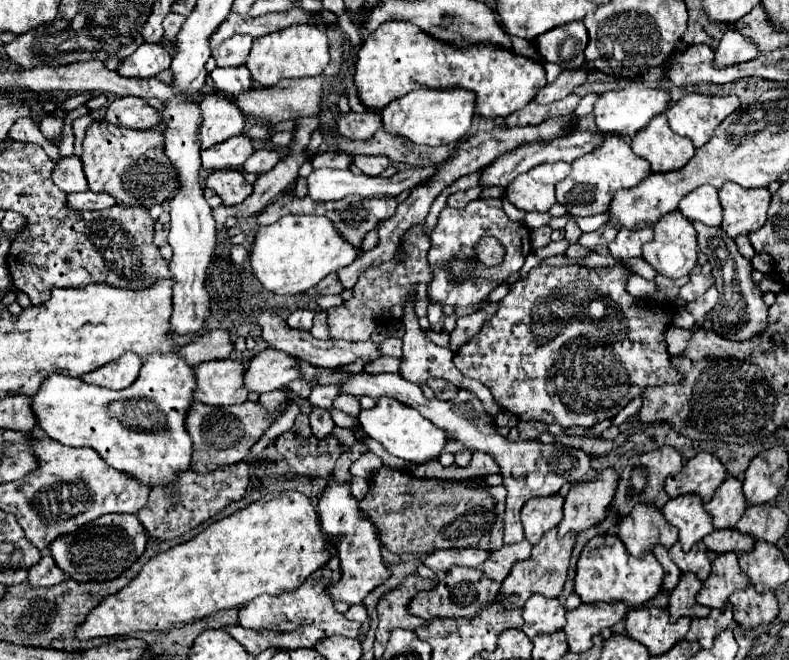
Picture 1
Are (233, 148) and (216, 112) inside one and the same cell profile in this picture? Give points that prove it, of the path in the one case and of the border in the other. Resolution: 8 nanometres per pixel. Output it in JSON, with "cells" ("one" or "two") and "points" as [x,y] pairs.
{"cells":"two","points":[[201,149],[213,147],[218,143],[226,142],[228,139],[231,139],[232,137],[244,134]]}

